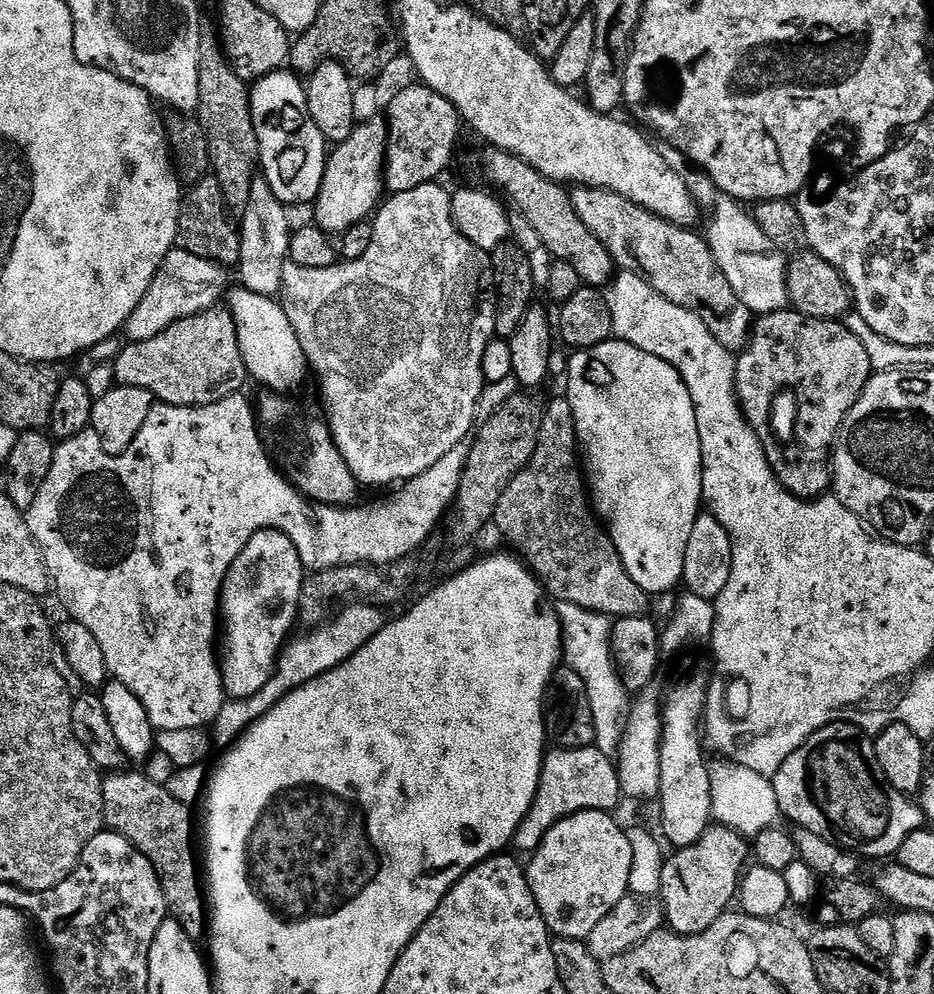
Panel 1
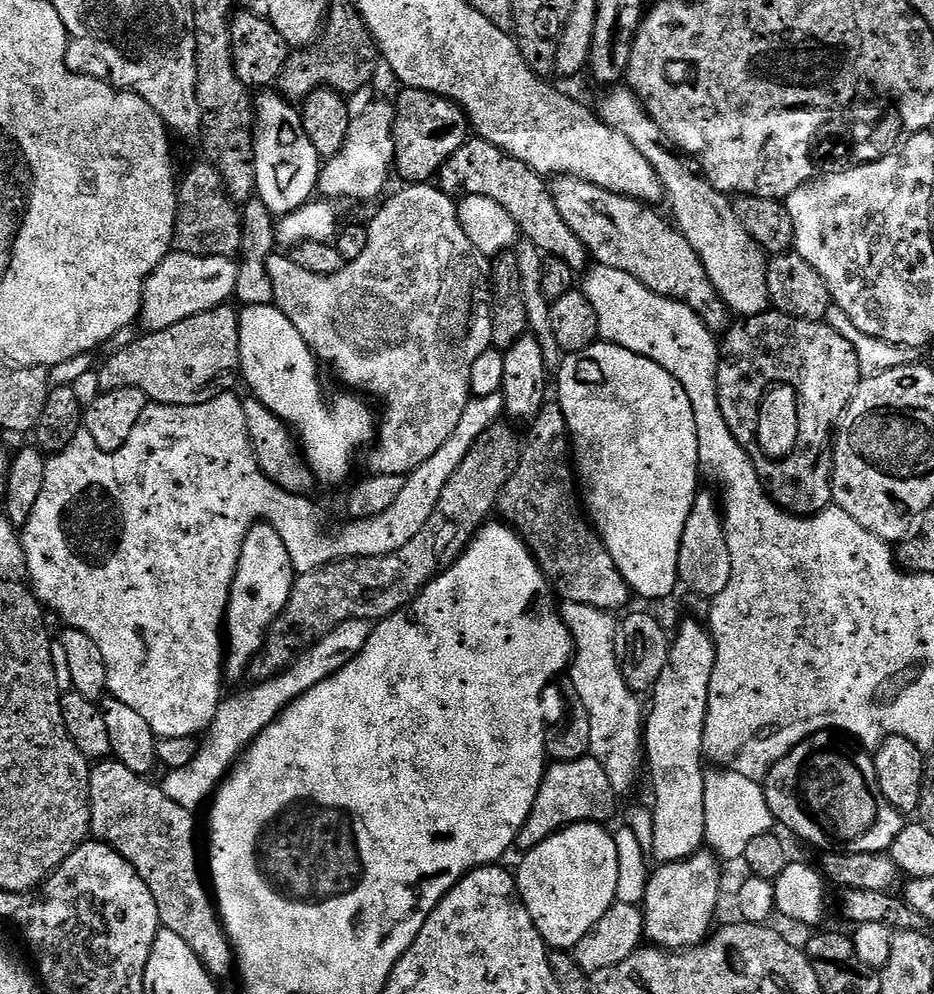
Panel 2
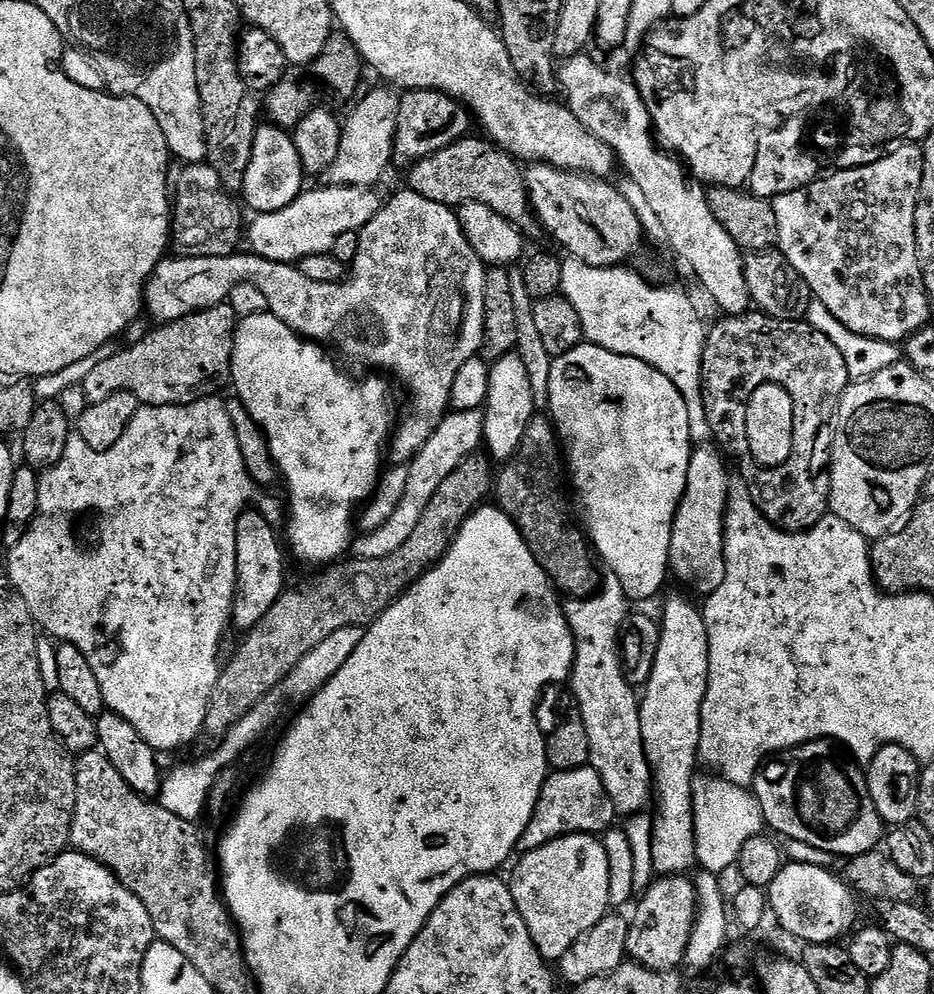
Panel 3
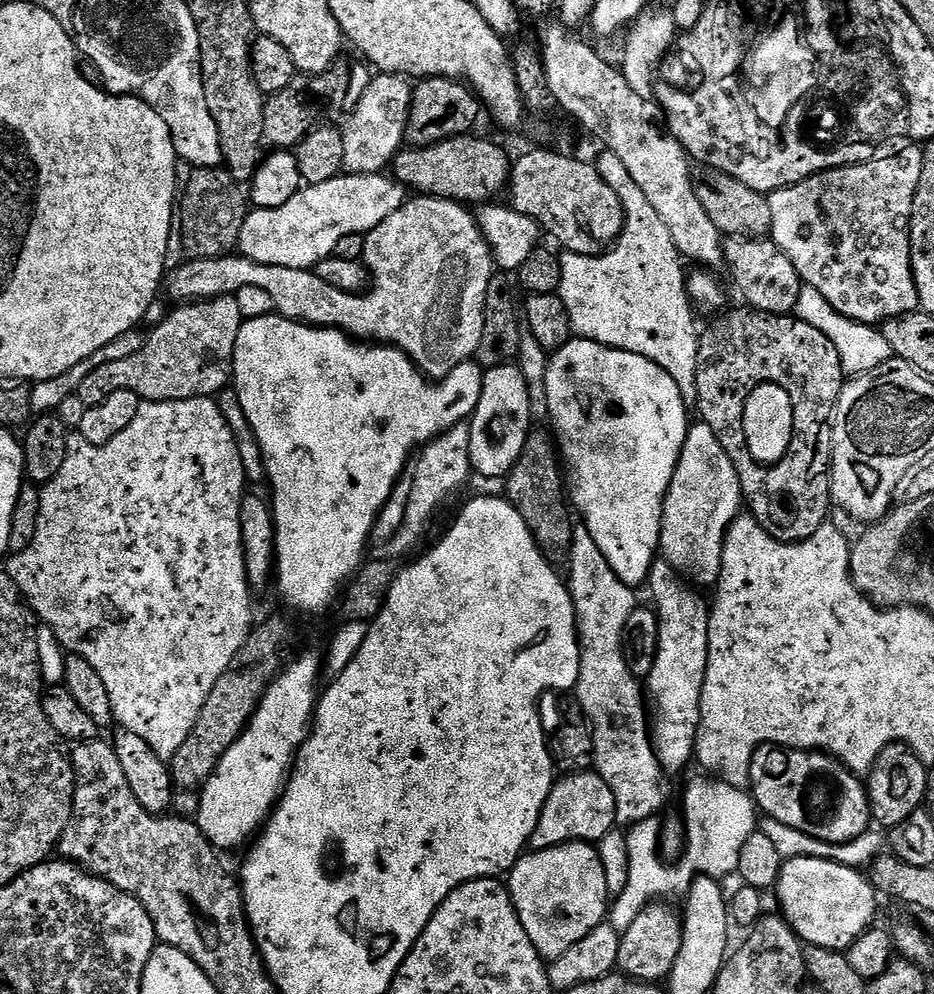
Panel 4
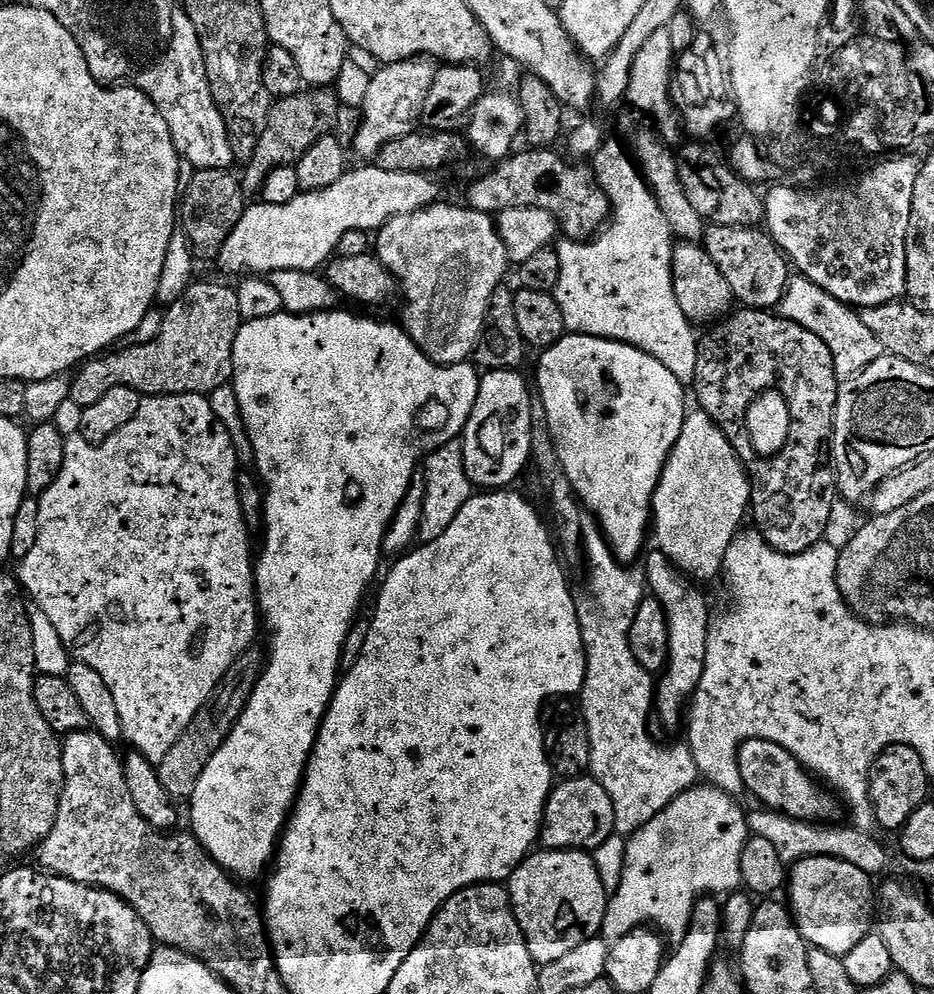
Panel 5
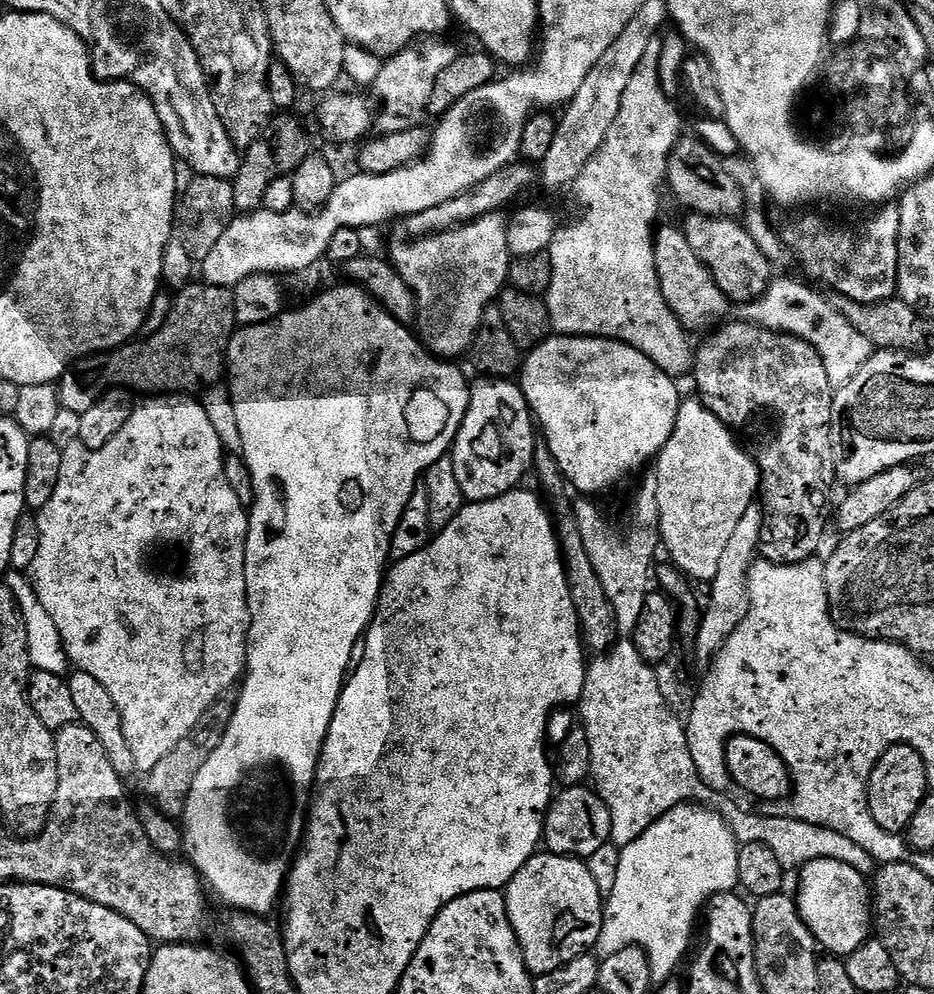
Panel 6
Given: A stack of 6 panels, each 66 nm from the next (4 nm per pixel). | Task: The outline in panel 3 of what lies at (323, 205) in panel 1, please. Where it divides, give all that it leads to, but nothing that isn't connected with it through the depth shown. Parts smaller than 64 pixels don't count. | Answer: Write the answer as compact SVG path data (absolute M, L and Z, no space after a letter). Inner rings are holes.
M391 87L372 88L365 91L360 102L353 106L348 120L343 121L344 137L338 152L338 158L328 169L326 176L333 185L354 184L359 188L379 185L383 178L388 163L394 160L394 141L400 122L400 102L402 99L399 91Z

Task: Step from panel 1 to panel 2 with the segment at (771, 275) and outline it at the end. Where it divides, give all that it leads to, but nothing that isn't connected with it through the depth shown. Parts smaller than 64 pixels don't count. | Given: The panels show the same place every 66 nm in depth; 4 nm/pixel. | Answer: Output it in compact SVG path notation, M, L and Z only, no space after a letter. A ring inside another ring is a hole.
M616 86L605 92L608 93L600 100L598 119L618 134L630 138L630 142L634 142L646 162L650 162L664 187L666 204L672 207L671 219L675 227L679 228L686 242L694 246L702 266L706 266L706 274L715 286L716 293L737 317L756 316L765 311L770 304L766 253L754 242L754 238L750 238L750 234L746 234L742 222L738 222L733 201L708 183L703 175L695 171L692 173L679 160L681 157L675 151L667 152L656 141L662 136L660 128L653 122L652 115L647 112L644 103L631 87Z

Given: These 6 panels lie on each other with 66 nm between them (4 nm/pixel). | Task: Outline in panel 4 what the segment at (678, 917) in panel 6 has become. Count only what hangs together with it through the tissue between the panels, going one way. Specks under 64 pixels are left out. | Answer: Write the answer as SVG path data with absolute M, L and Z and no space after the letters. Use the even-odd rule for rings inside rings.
M714 778L709 781L698 782L686 792L688 818L685 817L684 825L687 843L680 860L668 865L660 861L660 822L657 817L631 825L627 831L628 840L620 833L623 831L613 830L599 841L598 851L606 870L609 893L621 891L620 897L617 900L615 897L610 904L610 923L619 933L623 934L632 925L634 918L638 918L641 910L653 903L654 896L648 891L657 892L660 895L657 897L660 898L676 896L679 892L681 895L687 893L688 887L698 875L721 879L730 873L733 875L739 869L742 846L758 828L755 800L741 787L730 786ZM628 876L632 879L632 884L628 884Z

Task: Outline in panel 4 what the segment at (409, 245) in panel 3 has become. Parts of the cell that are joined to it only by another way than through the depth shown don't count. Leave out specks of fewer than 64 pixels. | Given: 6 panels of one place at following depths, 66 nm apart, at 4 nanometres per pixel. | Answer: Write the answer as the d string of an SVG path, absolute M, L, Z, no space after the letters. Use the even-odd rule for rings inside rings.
M416 194L411 198L405 199L401 208L394 210L394 214L390 214L390 218L386 218L386 222L374 226L374 230L370 230L364 236L364 255L362 261L370 273L370 287L367 290L361 291L359 294L343 292L332 285L328 285L322 278L316 276L315 271L306 268L291 268L290 266L270 266L262 262L248 260L245 256L239 254L225 254L206 260L189 259L187 262L180 264L180 266L171 273L172 281L170 281L170 276L166 284L166 292L168 290L169 294L176 299L176 302L195 302L198 300L212 300L215 296L233 295L239 292L242 286L266 290L266 294L270 294L270 298L276 303L276 312L286 317L287 320L299 320L302 324L315 326L317 328L339 328L340 331L348 333L349 336L361 342L375 342L378 344L387 344L394 348L400 348L402 351L408 353L408 357L415 362L416 367L419 368L425 376L431 378L433 381L439 382L443 380L445 376L449 376L459 364L464 364L475 357L478 346L482 342L482 334L484 333L486 290L490 286L494 275L492 249L488 247L484 236L480 232L477 217L473 215L473 213L471 216L468 212L471 211L469 211L465 205L454 200L439 200L437 196Z

